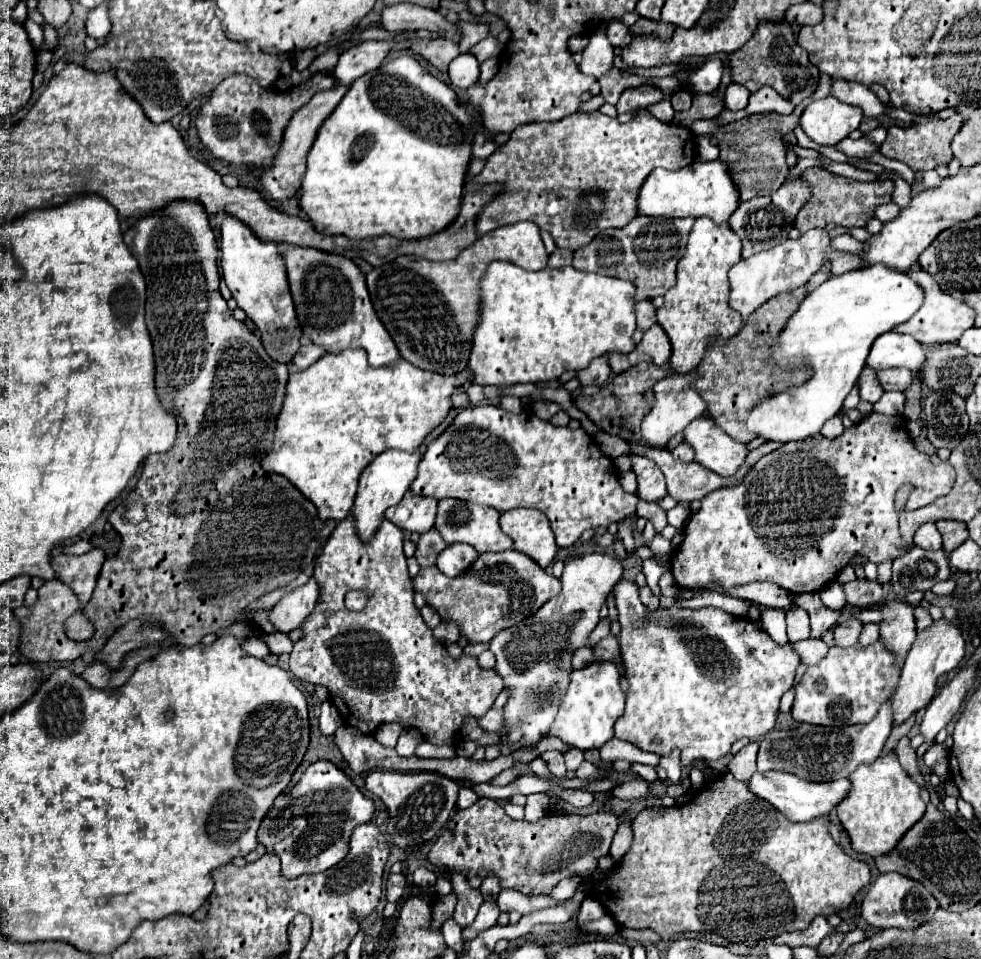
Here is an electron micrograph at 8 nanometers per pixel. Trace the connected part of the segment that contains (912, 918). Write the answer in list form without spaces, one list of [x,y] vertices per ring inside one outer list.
[[[890,872],[880,874],[876,882],[870,886],[864,902],[862,902],[862,918],[876,928],[916,928],[928,920],[932,920],[934,912],[938,910],[936,898],[916,880],[910,880],[902,874]]]

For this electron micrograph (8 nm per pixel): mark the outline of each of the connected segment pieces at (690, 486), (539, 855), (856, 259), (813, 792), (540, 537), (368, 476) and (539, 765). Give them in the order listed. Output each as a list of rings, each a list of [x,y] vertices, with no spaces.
[[[630,444],[635,454],[652,458],[666,476],[668,494],[678,502],[690,504],[692,500],[702,500],[710,492],[724,486],[740,486],[744,476],[740,478],[722,478],[716,472],[700,466],[698,462],[676,462],[668,450],[648,448],[640,444]]]
[[[480,798],[474,806],[466,810],[456,810],[454,814],[456,816],[452,816],[446,830],[430,850],[430,864],[442,866],[448,872],[456,870],[464,872],[472,886],[480,886],[486,876],[494,874],[500,880],[502,890],[514,888],[522,894],[550,894],[552,888],[564,878],[590,876],[598,868],[598,858],[608,856],[612,836],[616,834],[618,828],[618,814],[614,814],[610,808],[598,810],[596,814],[588,816],[548,812],[538,822],[526,822],[526,820],[512,820],[510,816],[506,816],[504,808],[496,800]]]
[[[814,228],[802,234],[798,240],[788,240],[772,250],[758,252],[746,260],[740,260],[736,266],[730,268],[730,306],[732,310],[740,312],[742,324],[748,320],[748,316],[760,308],[764,302],[774,298],[776,294],[796,290],[804,286],[812,274],[816,274],[826,262],[830,262],[830,276],[840,276],[844,272],[852,272],[860,268],[860,256],[848,254],[842,250],[834,250],[830,244],[830,234],[824,228]]]
[[[772,770],[772,772],[756,772],[748,782],[748,790],[752,790],[752,794],[756,794],[758,798],[770,802],[790,822],[810,822],[814,818],[828,816],[830,810],[834,810],[846,798],[846,794],[850,790],[850,780],[840,778],[840,780],[834,780],[834,782],[814,784],[814,782],[800,780],[800,778],[792,776],[792,774]]]
[[[510,510],[502,512],[500,526],[506,536],[512,538],[514,550],[530,556],[540,568],[548,568],[558,552],[550,522],[540,510]]]
[[[388,450],[382,452],[360,476],[360,486],[358,486],[358,494],[354,500],[354,508],[352,508],[352,516],[356,520],[356,530],[360,534],[362,542],[368,542],[368,538],[378,530],[380,520],[384,520],[384,510],[394,506],[396,502],[400,502],[400,498],[404,496],[404,492],[410,488],[412,480],[416,478],[416,470],[420,464],[420,452],[400,452],[400,450]]]
[[[538,757],[528,763],[528,766],[531,770],[531,772],[538,777],[545,777],[545,778],[553,778],[554,776],[550,773],[549,770],[546,768],[546,764],[544,761]]]

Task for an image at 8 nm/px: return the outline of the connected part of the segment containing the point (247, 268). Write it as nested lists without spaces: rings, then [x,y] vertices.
[[[222,216],[222,276],[238,302],[238,308],[256,324],[262,332],[262,346],[266,354],[282,364],[290,364],[296,350],[300,348],[300,322],[296,322],[296,310],[292,306],[292,294],[284,270],[284,260],[272,242],[262,242],[252,234],[240,220]]]

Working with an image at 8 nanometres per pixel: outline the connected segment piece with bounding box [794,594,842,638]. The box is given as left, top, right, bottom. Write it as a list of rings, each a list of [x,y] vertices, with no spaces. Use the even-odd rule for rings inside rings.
[[[800,594],[794,598],[794,602],[796,602],[796,606],[800,606],[808,612],[810,624],[812,624],[812,638],[820,638],[824,632],[828,632],[842,614],[842,610],[826,608],[818,594]]]

